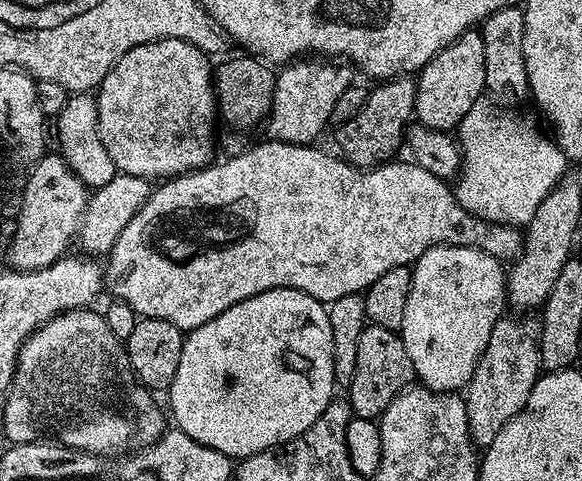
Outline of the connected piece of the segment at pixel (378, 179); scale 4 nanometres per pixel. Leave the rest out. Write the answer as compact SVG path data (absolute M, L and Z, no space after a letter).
M275 139L265 142L258 143L255 147L248 148L243 155L234 155L223 163L215 162L213 165L203 167L201 171L192 171L188 175L176 175L151 190L146 204L132 217L132 221L128 221L128 225L124 225L120 237L116 237L104 263L104 283L115 300L129 305L138 317L172 321L172 325L179 327L183 333L189 333L200 325L212 321L212 317L224 313L224 309L232 309L232 305L248 297L256 297L260 293L281 287L300 289L308 293L308 297L316 297L327 305L340 297L362 295L379 277L384 277L388 269L410 267L425 251L433 247L475 247L503 261L513 261L522 253L524 235L517 226L509 223L489 223L468 213L468 209L464 209L464 205L460 205L460 201L454 196L451 184L447 180L433 176L427 169L422 169L413 161L405 161L406 163L387 161L378 164L377 167L363 169L353 167L337 154L334 156L321 151L318 145L281 143Z

